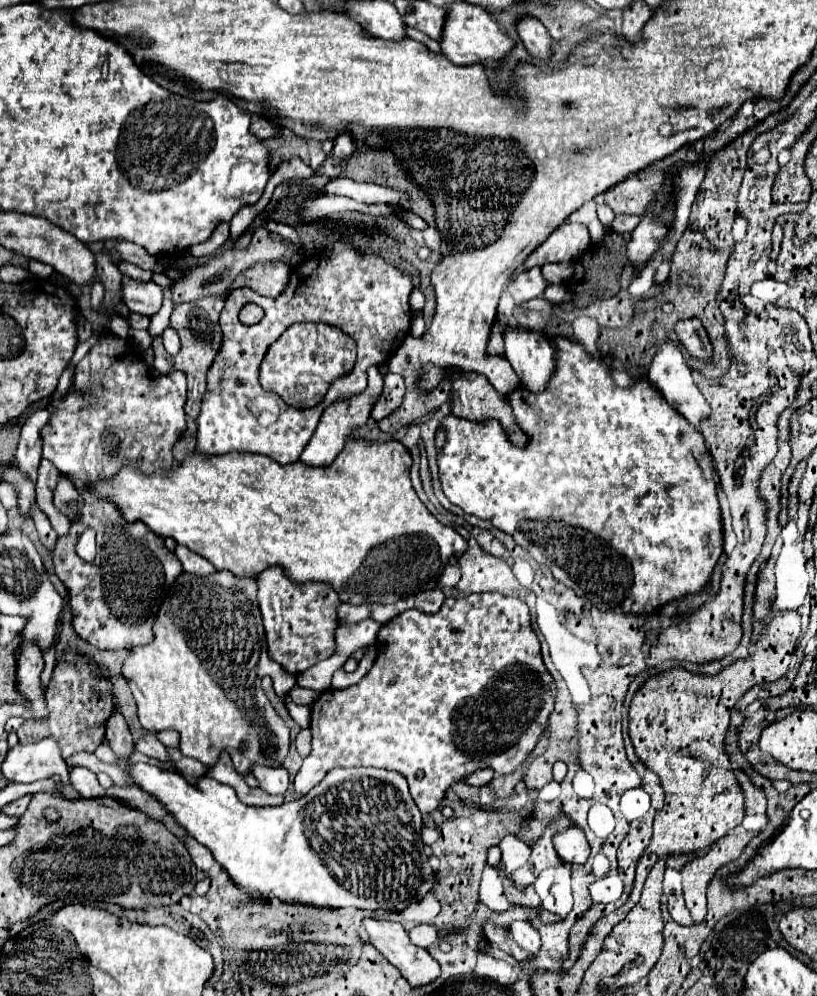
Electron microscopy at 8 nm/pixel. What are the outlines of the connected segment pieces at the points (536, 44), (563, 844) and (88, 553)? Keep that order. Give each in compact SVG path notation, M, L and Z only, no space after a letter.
M521 16L515 20L515 28L525 48L533 58L547 60L551 56L551 36L535 16Z
M575 824L555 834L553 844L559 858L569 864L585 864L591 854L591 846L585 838L585 832Z
M87 528L87 530L79 536L79 540L77 540L77 544L75 544L75 552L77 552L77 556L83 558L83 560L95 558L95 530L93 530L93 528Z

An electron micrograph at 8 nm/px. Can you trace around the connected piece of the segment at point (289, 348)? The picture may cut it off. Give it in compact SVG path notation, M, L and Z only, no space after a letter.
M293 324L269 348L261 364L261 386L269 392L283 396L283 400L297 408L317 406L327 394L329 382L351 372L355 364L355 342L331 324Z

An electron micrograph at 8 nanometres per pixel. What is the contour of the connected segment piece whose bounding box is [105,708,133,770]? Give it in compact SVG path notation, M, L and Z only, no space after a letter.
M119 708L113 710L113 714L105 722L105 736L109 740L109 746L115 750L115 754L121 758L119 768L127 770L129 762L127 756L133 752L133 736L125 722L125 716L119 712Z

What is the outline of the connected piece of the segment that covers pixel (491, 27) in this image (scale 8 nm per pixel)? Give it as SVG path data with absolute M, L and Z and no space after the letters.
M451 4L447 20L443 24L443 36L439 40L439 46L441 54L447 56L453 64L465 66L483 62L485 66L495 66L505 54L509 54L515 42L505 32L499 30L497 22L485 8L479 8L477 4Z

